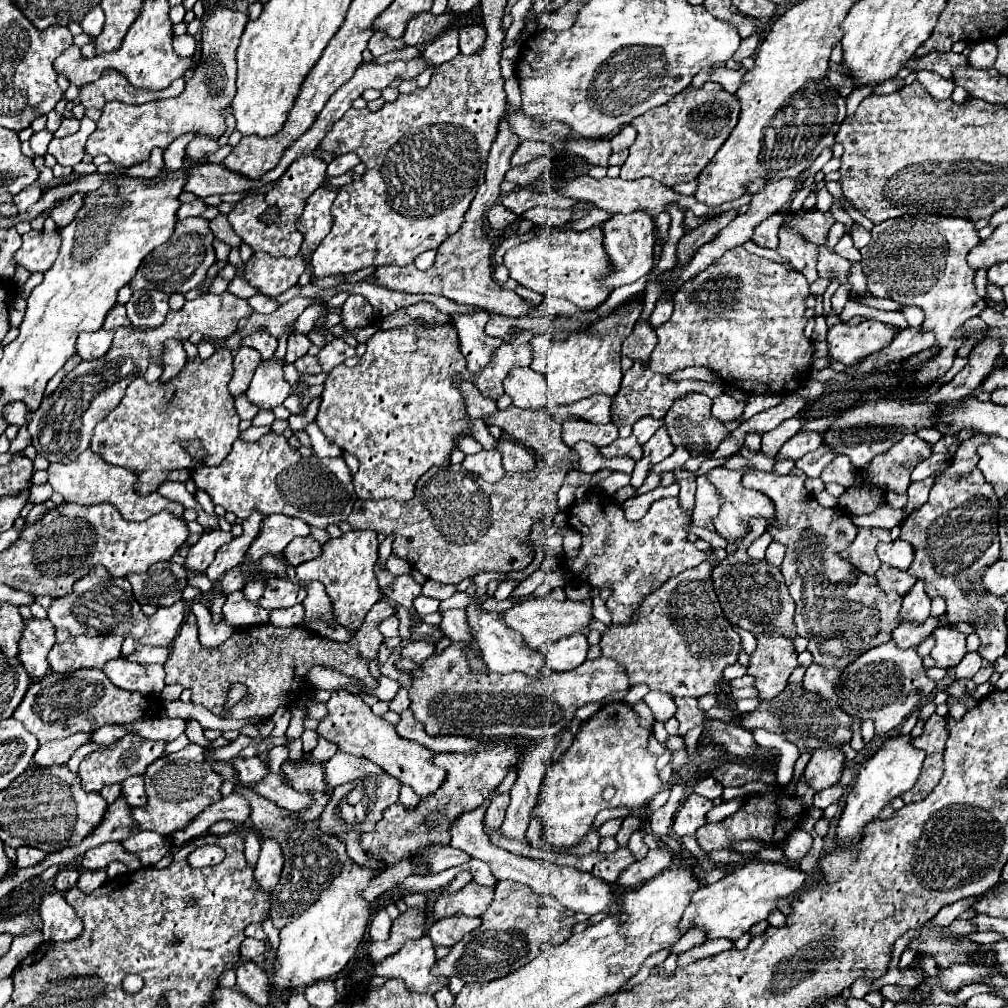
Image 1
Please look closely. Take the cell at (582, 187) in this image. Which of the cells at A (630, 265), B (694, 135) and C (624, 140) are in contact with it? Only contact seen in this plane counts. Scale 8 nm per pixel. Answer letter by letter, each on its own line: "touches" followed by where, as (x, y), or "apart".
A: touches (633, 211)
B: touches (646, 177)
C: apart

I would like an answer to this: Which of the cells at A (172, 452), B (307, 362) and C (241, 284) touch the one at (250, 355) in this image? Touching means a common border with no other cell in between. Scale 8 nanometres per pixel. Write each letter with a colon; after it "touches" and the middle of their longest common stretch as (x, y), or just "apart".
A: touches (231, 378)
B: apart
C: apart

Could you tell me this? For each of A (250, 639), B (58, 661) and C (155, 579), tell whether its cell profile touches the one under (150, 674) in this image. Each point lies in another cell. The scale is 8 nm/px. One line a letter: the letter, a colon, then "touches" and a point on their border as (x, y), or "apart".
A: touches (164, 675)
B: touches (111, 660)
C: apart

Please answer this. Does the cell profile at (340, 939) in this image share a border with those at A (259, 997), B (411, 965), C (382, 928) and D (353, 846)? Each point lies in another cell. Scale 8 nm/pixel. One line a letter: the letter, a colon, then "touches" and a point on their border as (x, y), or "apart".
A: touches (271, 984)
B: apart
C: touches (368, 922)
D: touches (366, 866)

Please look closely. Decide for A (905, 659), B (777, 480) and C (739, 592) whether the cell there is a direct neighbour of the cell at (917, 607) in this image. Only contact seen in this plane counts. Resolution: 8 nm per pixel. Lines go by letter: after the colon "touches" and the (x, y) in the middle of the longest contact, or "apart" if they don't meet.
A: apart
B: touches (900, 609)
C: apart

